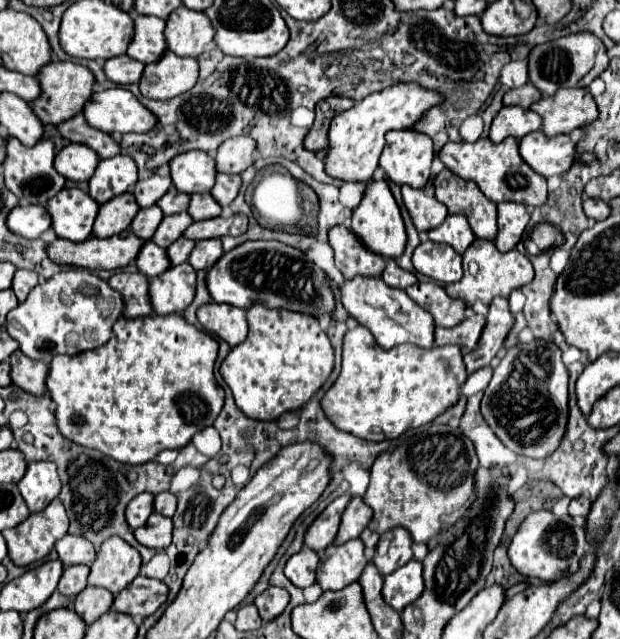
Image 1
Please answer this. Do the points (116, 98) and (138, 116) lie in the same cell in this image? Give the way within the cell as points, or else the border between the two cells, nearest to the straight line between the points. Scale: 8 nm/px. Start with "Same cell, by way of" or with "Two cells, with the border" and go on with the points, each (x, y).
Same cell, by way of (137, 114)

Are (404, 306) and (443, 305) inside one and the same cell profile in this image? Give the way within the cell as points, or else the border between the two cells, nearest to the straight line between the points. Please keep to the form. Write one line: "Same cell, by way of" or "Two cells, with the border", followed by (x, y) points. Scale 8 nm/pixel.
Two cells, with the border (406, 290), (408, 297), (412, 301), (415, 301), (420, 307), (430, 312), (430, 315), (434, 318), (435, 326)

